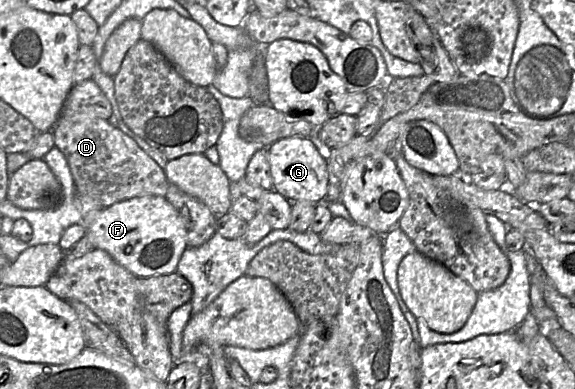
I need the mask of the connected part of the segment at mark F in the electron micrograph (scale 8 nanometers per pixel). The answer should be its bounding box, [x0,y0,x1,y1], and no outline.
[86,196,188,277]

